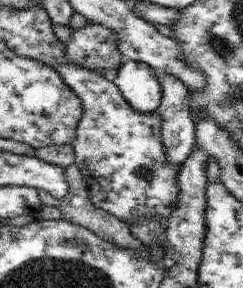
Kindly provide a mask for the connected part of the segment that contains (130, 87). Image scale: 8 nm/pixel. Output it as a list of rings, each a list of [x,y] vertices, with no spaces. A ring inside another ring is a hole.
[[[125,55],[113,82],[135,110],[151,115],[157,111],[162,98],[158,77],[158,72],[149,64]]]

